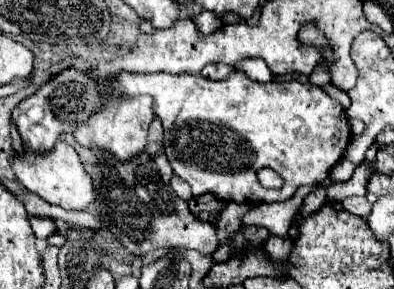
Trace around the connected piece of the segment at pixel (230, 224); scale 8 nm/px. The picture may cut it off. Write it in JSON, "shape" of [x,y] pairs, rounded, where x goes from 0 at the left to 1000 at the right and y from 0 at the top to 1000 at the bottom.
{"shape":[[[579,702],[574,723],[558,737],[553,785],[558,785],[558,792],[574,792],[579,806],[599,806],[604,792],[619,785],[614,751],[619,751],[629,730],[635,730],[635,709],[624,709],[624,702]]]}

